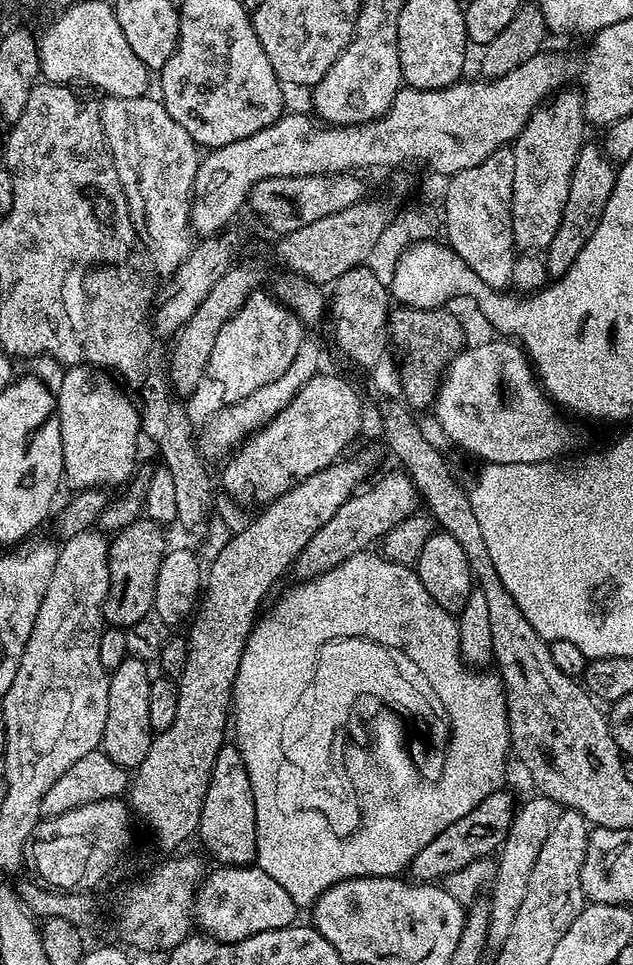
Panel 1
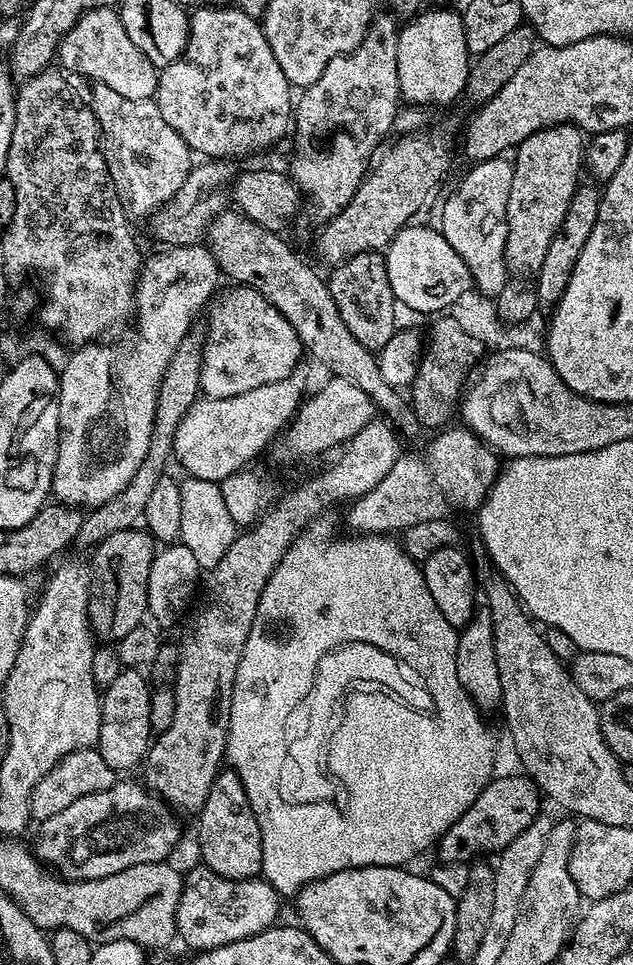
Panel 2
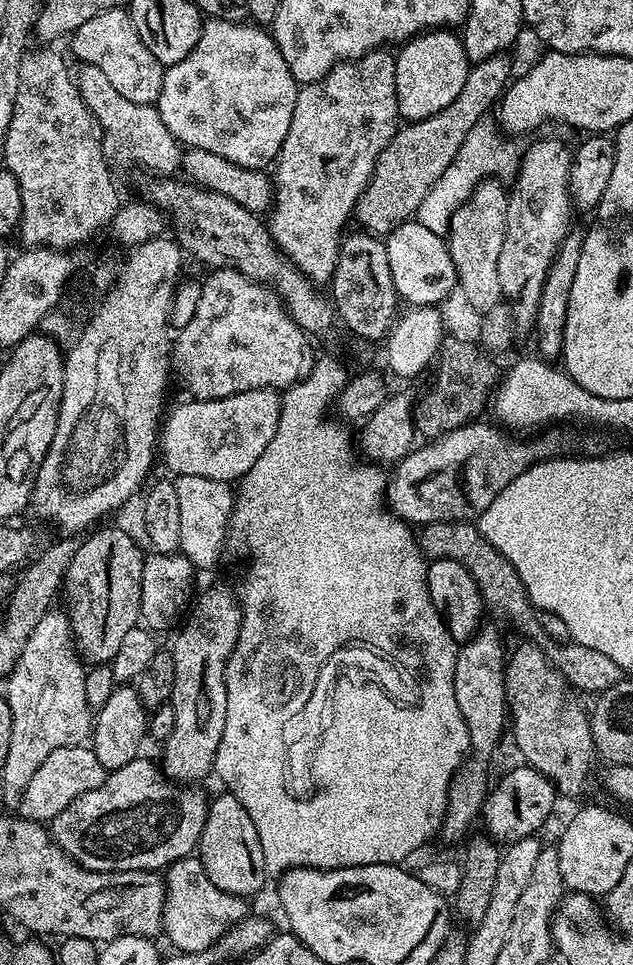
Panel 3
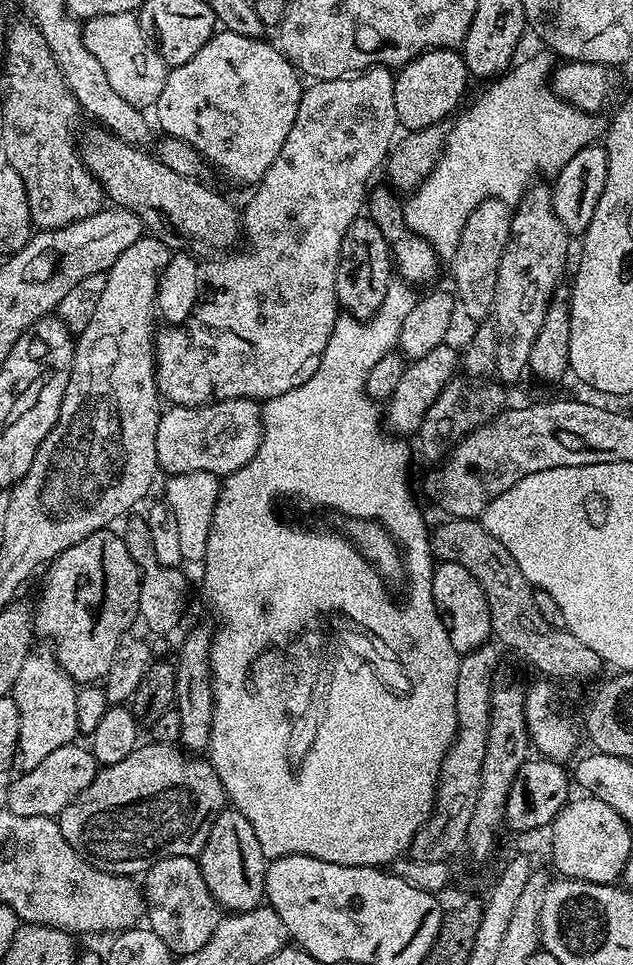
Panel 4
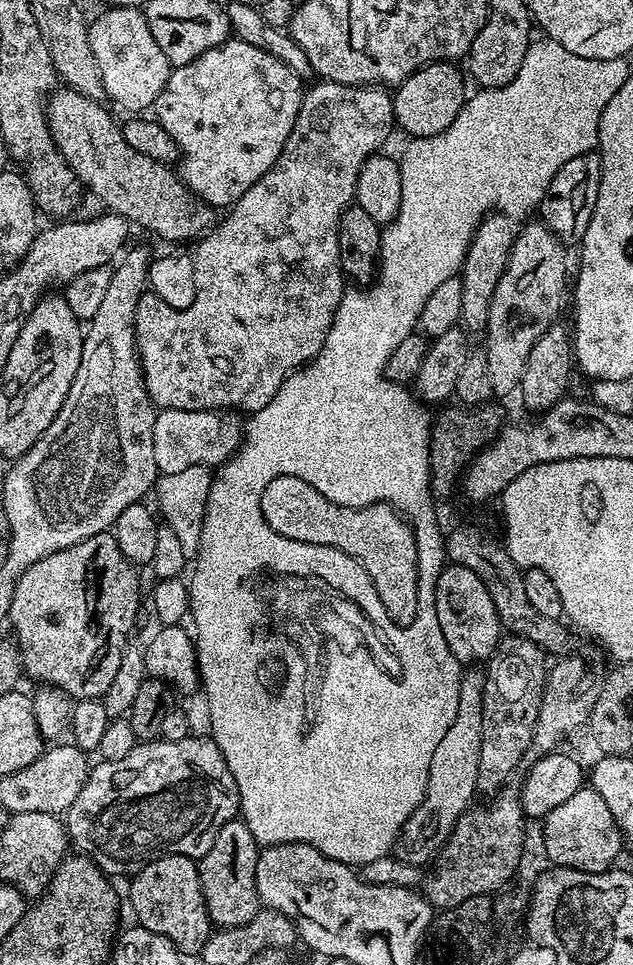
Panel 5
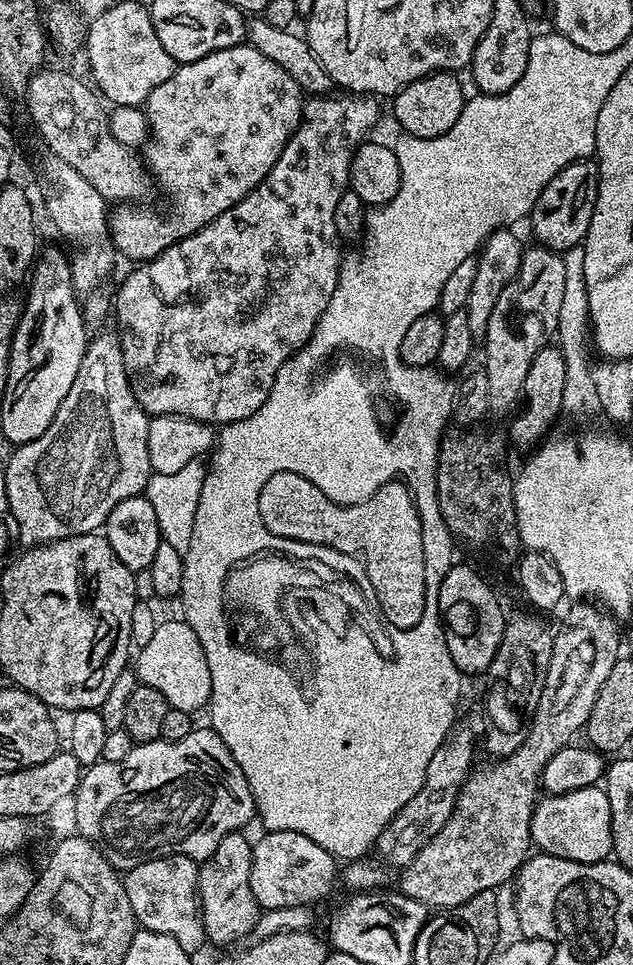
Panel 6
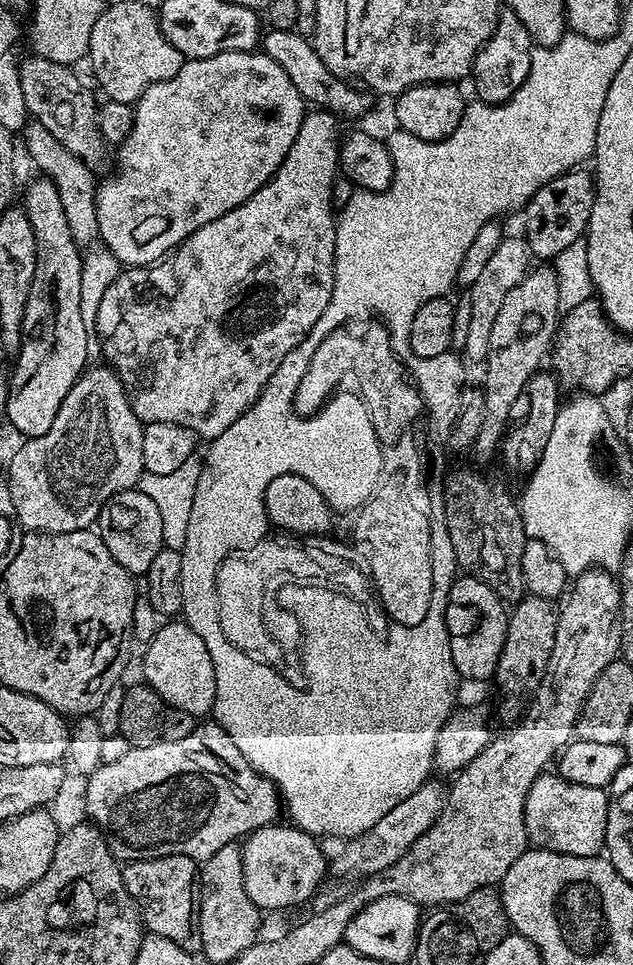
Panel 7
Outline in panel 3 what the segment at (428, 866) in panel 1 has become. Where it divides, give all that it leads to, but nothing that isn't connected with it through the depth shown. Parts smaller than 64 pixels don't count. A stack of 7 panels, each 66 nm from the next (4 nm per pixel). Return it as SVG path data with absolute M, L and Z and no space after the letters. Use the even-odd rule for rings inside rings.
M527 766L519 767L491 785L482 809L483 831L504 846L527 836L536 836L539 828L551 818L558 801L556 788L541 772Z

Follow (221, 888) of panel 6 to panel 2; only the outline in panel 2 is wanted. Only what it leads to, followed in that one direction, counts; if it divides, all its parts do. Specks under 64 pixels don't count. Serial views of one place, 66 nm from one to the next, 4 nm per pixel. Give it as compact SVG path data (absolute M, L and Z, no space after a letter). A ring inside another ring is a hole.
M222 770L216 781L210 786L210 794L206 794L206 802L198 813L200 819L200 856L203 867L214 870L222 878L231 880L250 880L262 873L262 834L258 830L258 822L252 813L250 798L246 798L246 790L242 782L231 770Z

